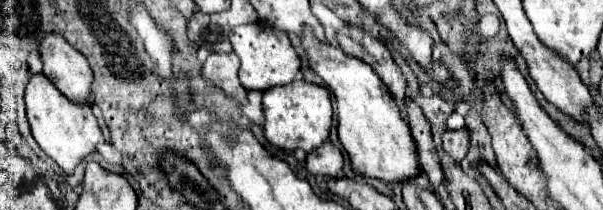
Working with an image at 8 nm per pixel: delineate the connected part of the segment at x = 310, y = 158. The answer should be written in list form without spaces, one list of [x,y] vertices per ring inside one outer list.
[[[329,140],[323,142],[317,150],[307,154],[305,164],[309,174],[325,174],[325,176],[337,176],[343,168],[343,154],[339,148],[335,148]]]

